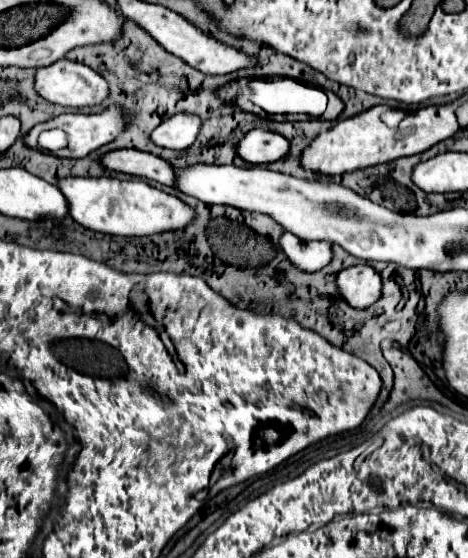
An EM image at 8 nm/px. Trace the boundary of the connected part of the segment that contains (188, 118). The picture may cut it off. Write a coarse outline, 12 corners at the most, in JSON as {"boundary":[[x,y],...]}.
{"boundary":[[175,114],[151,134],[161,148],[189,148],[201,128],[195,114]]}

